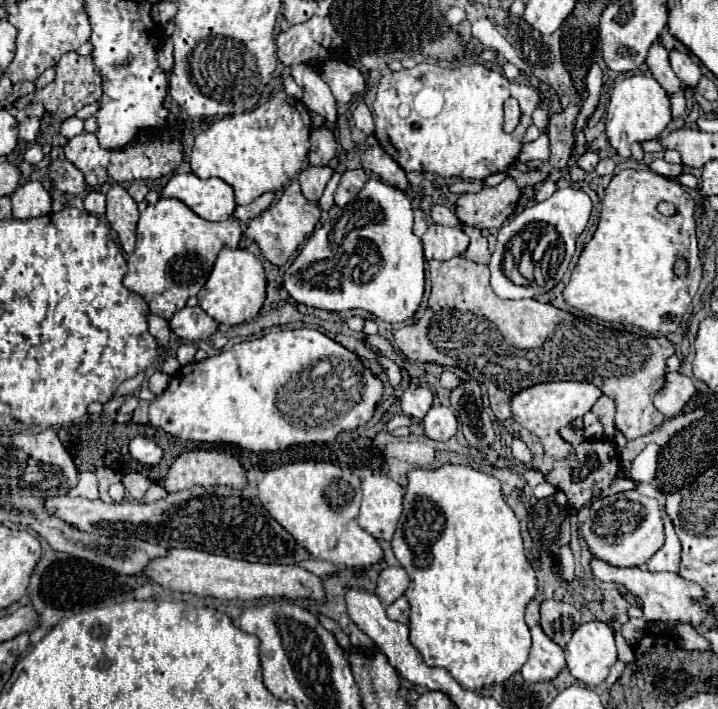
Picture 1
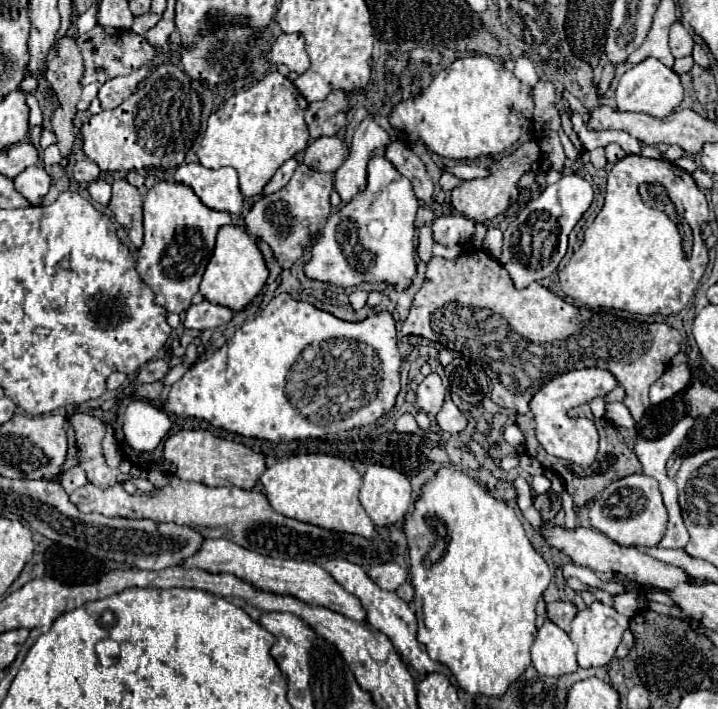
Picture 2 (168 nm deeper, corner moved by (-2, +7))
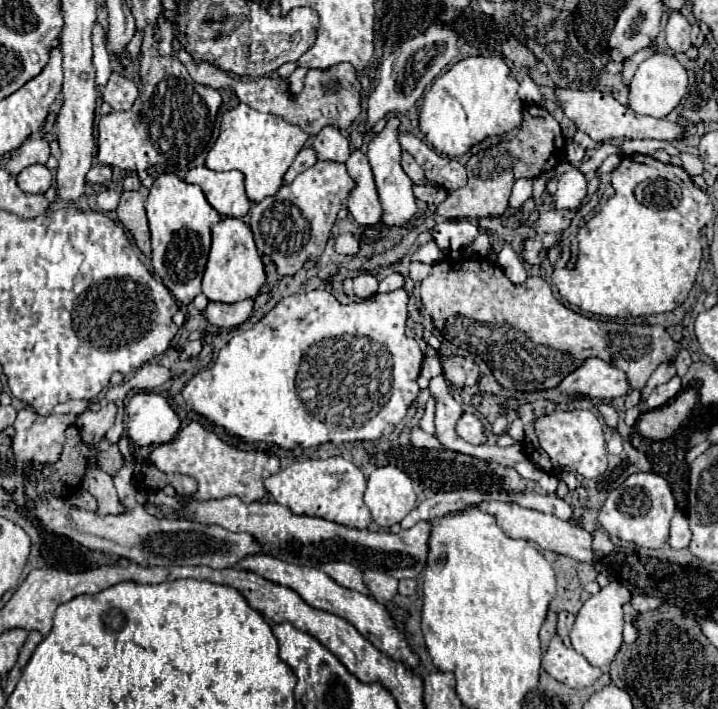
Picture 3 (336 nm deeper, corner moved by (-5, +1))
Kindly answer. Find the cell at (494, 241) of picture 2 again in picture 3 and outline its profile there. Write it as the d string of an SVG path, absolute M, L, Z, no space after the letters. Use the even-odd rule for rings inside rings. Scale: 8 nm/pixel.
M502 243L502 249L498 251L496 255L496 263L500 265L500 269L506 273L506 277L512 281L512 283L524 283L528 275L524 267L523 262L518 255L514 253L514 249L510 247L510 243Z

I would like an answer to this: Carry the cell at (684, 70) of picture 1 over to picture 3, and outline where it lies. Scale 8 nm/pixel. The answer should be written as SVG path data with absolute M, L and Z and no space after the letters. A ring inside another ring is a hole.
M670 13L670 19L666 23L666 43L672 49L672 53L686 53L690 43L690 23L682 13Z

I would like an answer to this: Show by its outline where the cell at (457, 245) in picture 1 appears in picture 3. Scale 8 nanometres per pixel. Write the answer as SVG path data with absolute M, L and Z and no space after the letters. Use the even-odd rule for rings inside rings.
M466 219L456 221L456 223L442 221L442 223L436 223L432 229L432 237L442 251L464 249L478 237L478 233L480 233L478 225L474 225L472 221L466 221Z

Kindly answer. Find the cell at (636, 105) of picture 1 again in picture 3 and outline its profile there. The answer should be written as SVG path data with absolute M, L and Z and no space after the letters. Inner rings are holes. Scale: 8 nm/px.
M658 53L658 55L648 57L644 63L640 63L628 89L630 89L628 107L632 111L636 111L638 115L666 117L670 111L678 107L678 103L686 95L688 75L686 75L686 69L676 61L676 57L670 57L668 53Z

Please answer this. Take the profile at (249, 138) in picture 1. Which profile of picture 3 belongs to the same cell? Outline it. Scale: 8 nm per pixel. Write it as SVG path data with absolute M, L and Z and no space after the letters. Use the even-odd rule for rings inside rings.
M240 103L222 115L220 135L206 155L206 167L212 171L236 169L244 173L248 199L262 201L264 197L270 197L280 189L284 173L288 171L300 149L304 149L306 141L308 135L298 125L286 123L282 117L260 113L246 103Z

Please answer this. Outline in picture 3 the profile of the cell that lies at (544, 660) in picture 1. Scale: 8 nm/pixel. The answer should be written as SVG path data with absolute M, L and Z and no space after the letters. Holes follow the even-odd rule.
M558 635L552 637L548 651L542 657L542 669L572 689L584 689L602 675L602 671L592 667L580 653L566 647Z

